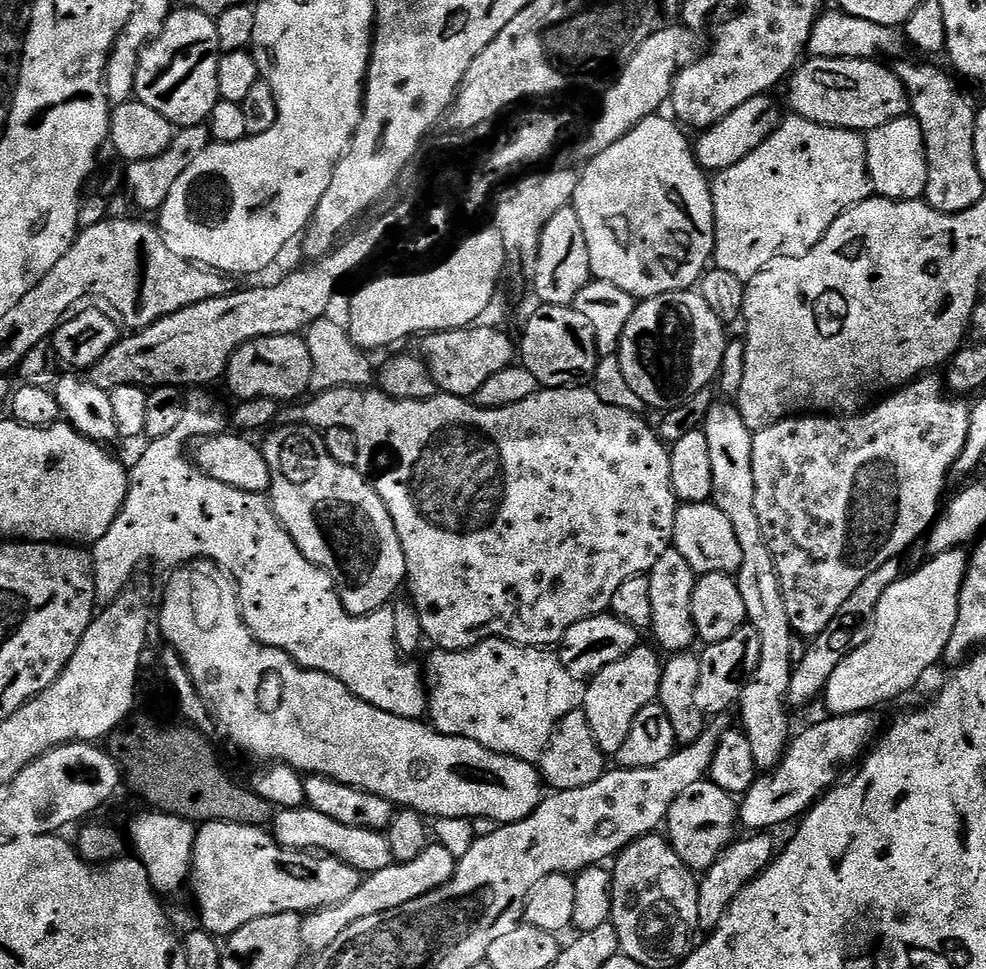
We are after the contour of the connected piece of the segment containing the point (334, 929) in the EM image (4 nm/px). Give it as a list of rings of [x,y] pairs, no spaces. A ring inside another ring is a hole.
[[[429,843],[413,861],[393,862],[386,866],[386,870],[365,875],[360,881],[358,890],[346,898],[346,902],[338,902],[329,908],[317,908],[315,912],[307,913],[303,917],[300,929],[304,939],[305,949],[309,953],[324,952],[342,930],[354,926],[362,918],[374,918],[374,914],[386,914],[395,908],[407,908],[412,905],[414,898],[422,898],[430,894],[430,890],[438,890],[456,872],[457,859],[445,846],[440,843]]]

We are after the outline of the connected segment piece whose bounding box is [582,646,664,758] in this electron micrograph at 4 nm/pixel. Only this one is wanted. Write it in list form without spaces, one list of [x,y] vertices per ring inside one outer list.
[[[637,646],[633,652],[626,654],[626,658],[610,662],[610,666],[587,681],[582,711],[586,714],[590,730],[594,730],[594,738],[605,757],[615,757],[616,752],[622,750],[622,742],[626,742],[626,734],[630,734],[634,718],[638,718],[647,704],[657,703],[660,695],[660,678],[664,673],[662,656],[655,647],[644,647]]]

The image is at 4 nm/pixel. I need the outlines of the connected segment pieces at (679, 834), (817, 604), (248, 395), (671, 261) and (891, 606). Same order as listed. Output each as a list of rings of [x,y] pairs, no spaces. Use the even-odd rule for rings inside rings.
[[[712,779],[699,780],[694,782],[694,786],[689,786],[682,790],[682,794],[678,794],[668,811],[667,828],[666,839],[678,854],[678,858],[682,858],[685,869],[703,874],[723,855],[737,835],[737,801],[733,793],[722,790],[722,786],[718,786]]]
[[[939,375],[920,376],[884,398],[881,404],[873,403],[859,414],[843,418],[800,414],[752,433],[754,510],[780,579],[786,618],[797,637],[822,634],[866,574],[874,574],[878,566],[903,557],[903,552],[931,529],[942,508],[940,495],[948,472],[950,476],[966,444],[969,405],[949,395]]]
[[[303,335],[294,336],[263,336],[244,344],[228,360],[226,381],[228,388],[236,395],[237,401],[242,400],[296,400],[304,391],[309,391],[312,383],[312,359],[308,353],[308,341]]]
[[[646,117],[626,138],[583,165],[571,203],[582,226],[591,275],[626,290],[637,301],[695,287],[713,259],[715,220],[709,181],[690,151],[690,140],[662,117]]]
[[[964,548],[932,556],[917,572],[912,572],[909,576],[908,573],[901,575],[886,590],[886,594],[882,594],[870,638],[855,645],[848,656],[838,662],[838,670],[830,674],[830,682],[823,690],[822,701],[831,715],[849,716],[855,712],[876,710],[883,700],[892,700],[895,696],[910,691],[936,663],[944,660],[950,634],[954,634],[954,622],[958,622],[960,591],[968,572],[969,559],[969,553]]]

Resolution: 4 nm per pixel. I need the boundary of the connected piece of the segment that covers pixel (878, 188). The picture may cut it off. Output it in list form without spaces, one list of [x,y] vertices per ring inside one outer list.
[[[915,119],[892,120],[889,124],[871,129],[864,140],[864,166],[871,191],[880,195],[877,197],[888,202],[912,202],[923,197],[924,183],[928,181],[928,157],[924,155],[924,135]]]

